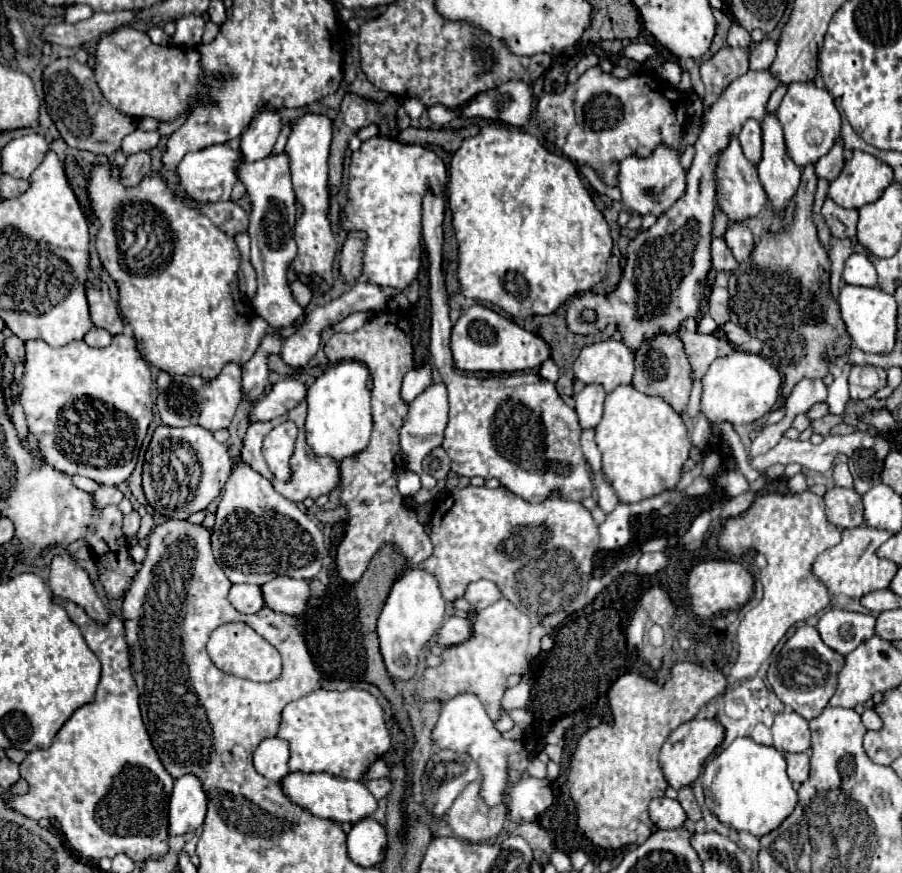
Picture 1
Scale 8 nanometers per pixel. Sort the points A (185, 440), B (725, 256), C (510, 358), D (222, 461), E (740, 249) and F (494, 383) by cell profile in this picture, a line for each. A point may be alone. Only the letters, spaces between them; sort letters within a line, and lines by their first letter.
A D
B
C
E
F

